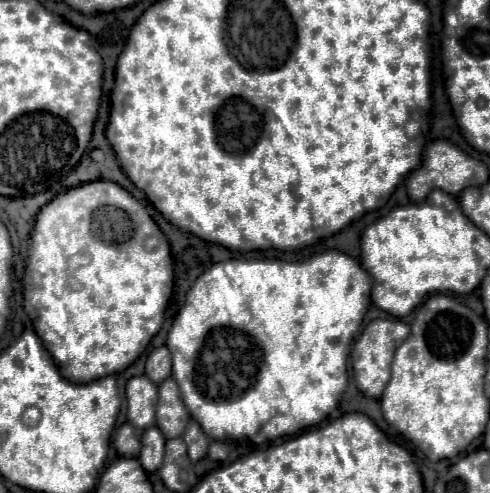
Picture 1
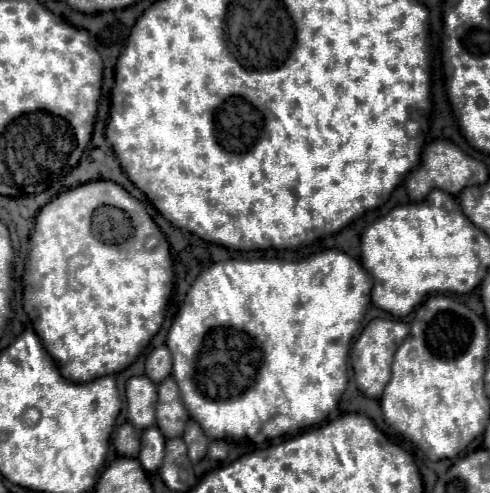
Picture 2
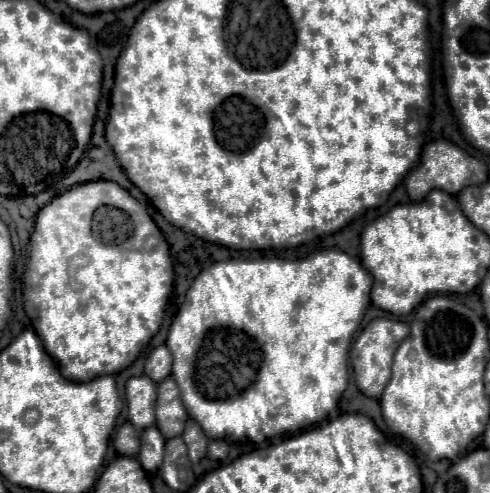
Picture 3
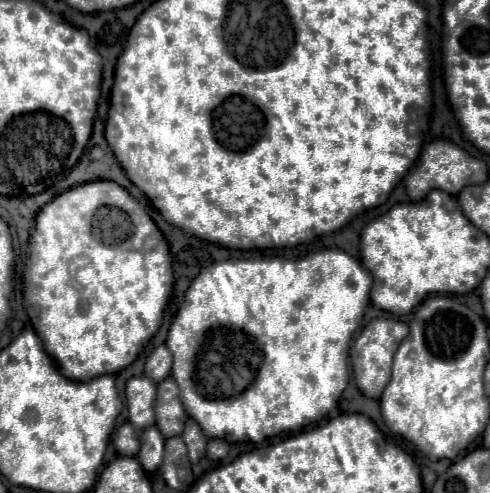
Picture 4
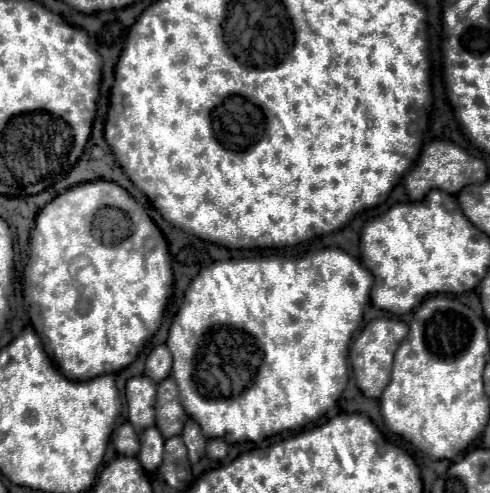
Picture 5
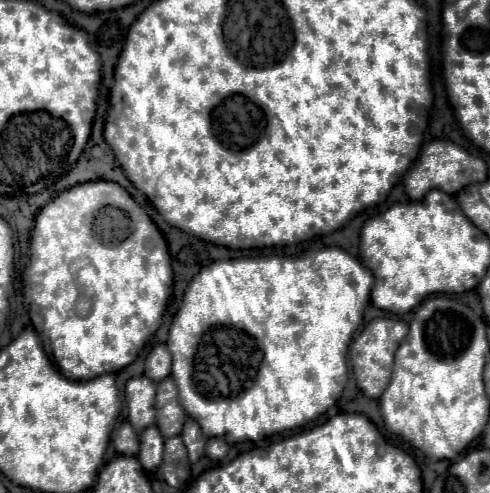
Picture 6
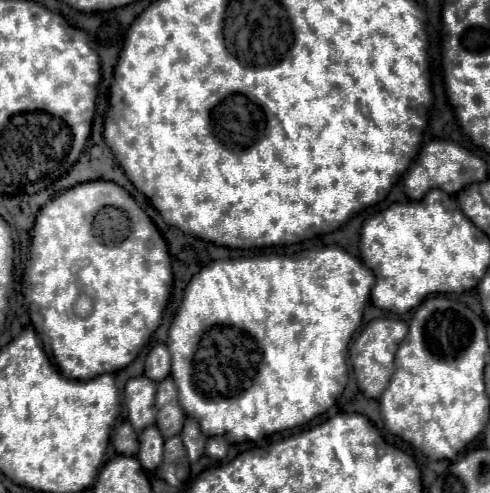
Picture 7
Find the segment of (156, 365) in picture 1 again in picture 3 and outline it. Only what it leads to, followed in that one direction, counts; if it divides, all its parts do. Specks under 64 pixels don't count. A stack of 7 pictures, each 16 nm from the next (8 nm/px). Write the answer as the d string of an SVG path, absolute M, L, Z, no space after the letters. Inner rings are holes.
M162 344L154 348L146 358L146 376L152 378L154 382L162 382L164 378L170 376L170 370L172 370L172 354Z

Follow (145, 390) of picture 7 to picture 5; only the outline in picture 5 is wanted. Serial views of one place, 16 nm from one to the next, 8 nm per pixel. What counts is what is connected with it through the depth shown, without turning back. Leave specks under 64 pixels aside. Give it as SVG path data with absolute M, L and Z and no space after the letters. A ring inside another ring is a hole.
M146 376L130 378L126 382L126 402L128 402L128 420L140 432L154 424L156 408L156 382Z

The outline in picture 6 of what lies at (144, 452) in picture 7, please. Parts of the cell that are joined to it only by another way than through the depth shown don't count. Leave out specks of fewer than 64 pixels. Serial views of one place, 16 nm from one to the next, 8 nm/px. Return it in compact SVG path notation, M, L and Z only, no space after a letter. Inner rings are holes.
M148 426L140 434L140 452L138 452L138 460L144 466L144 470L148 472L156 470L162 462L162 452L164 452L164 438L160 436L160 430L156 426Z

